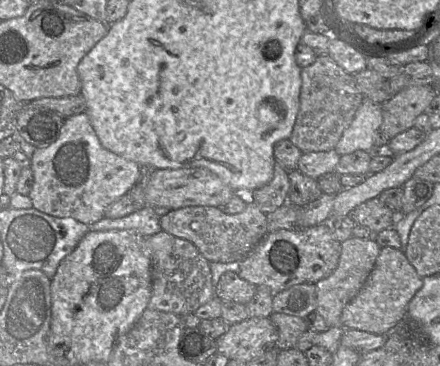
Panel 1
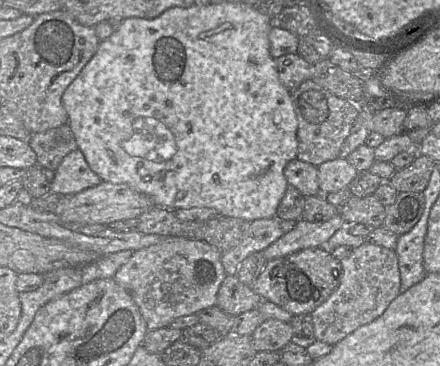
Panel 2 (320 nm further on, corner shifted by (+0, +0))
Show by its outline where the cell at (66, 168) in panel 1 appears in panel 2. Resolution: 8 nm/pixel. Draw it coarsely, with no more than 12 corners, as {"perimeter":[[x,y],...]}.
{"perimeter":[[77,148],[67,154],[50,193],[73,195],[102,183]]}

